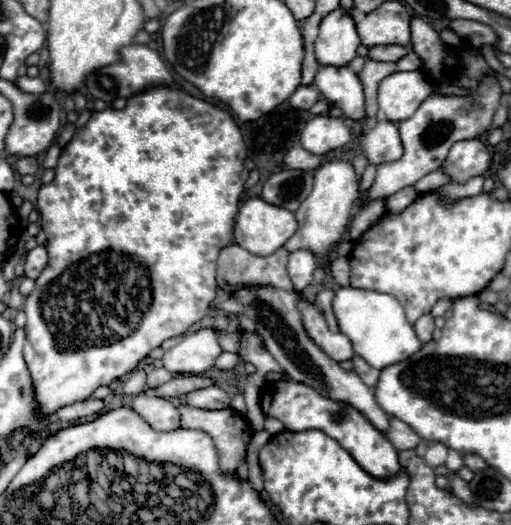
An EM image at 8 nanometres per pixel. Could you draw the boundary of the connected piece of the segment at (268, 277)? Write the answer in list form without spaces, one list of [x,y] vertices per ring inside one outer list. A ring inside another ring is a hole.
[[[228,245],[218,257],[218,285],[232,293],[244,285],[270,285],[292,289],[288,277],[288,251],[282,247],[268,257],[258,257],[240,245]]]

